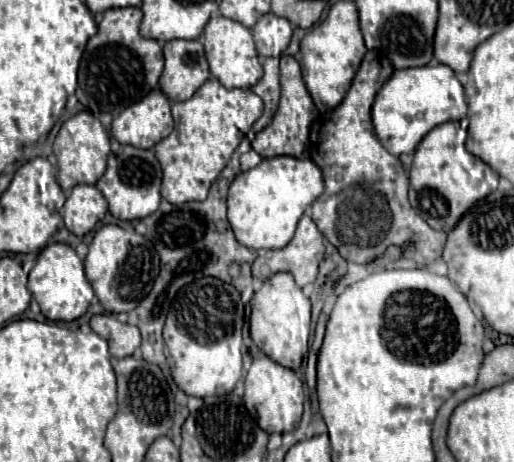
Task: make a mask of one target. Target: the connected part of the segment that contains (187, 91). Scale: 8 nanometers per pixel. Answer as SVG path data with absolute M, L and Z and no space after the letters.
M168 40L164 44L166 66L160 90L172 100L188 100L210 76L204 46L198 40Z

